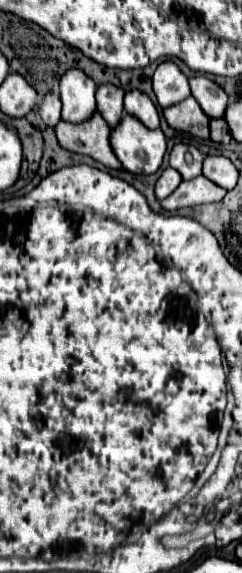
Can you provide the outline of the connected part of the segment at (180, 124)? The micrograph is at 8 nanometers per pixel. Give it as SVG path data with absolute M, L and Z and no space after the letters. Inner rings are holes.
M188 97L182 103L172 105L172 109L164 109L164 119L176 131L186 131L186 133L192 133L194 137L208 139L210 119L202 113L194 97Z

